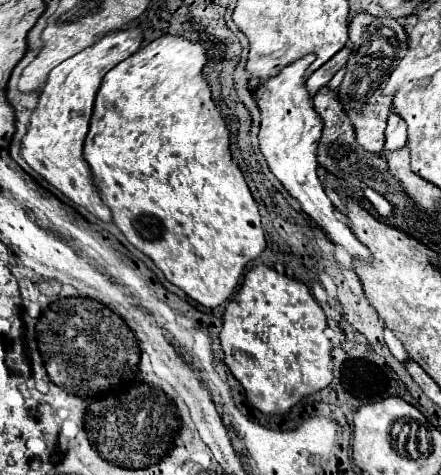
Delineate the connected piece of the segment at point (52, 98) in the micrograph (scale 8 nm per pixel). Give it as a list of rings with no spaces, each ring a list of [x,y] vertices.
[[[126,28],[100,38],[86,50],[60,62],[48,74],[38,104],[32,112],[28,132],[22,138],[20,154],[26,160],[26,164],[32,170],[36,170],[46,182],[58,188],[64,196],[68,196],[74,204],[86,208],[88,212],[92,212],[104,222],[112,222],[112,214],[110,214],[112,210],[100,198],[100,190],[96,188],[92,172],[82,156],[82,144],[88,132],[92,104],[98,86],[102,82],[102,76],[110,68],[132,56],[140,48],[140,42],[142,42],[142,32],[138,28]]]

